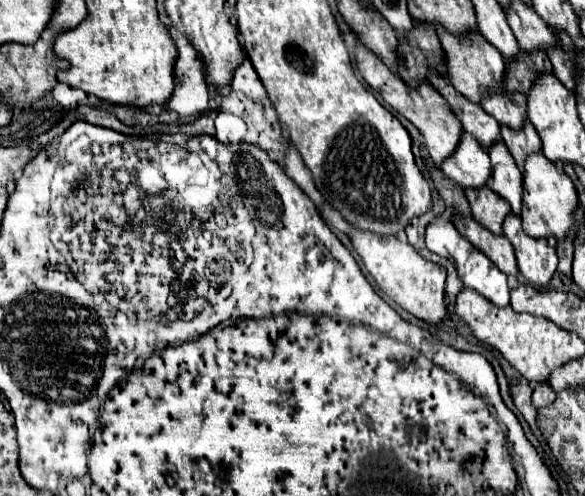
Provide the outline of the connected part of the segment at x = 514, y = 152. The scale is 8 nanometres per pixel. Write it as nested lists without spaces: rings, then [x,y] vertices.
[[[525,122],[521,130],[513,130],[507,126],[501,126],[501,140],[507,144],[513,160],[517,162],[519,168],[523,168],[525,158],[531,152],[539,152],[541,150],[541,140],[539,134],[535,132],[531,122]]]

